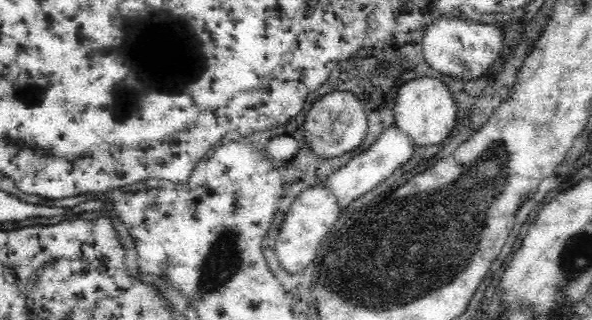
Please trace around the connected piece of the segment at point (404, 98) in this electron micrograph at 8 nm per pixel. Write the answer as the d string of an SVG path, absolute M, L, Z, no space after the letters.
M419 75L407 85L403 85L403 89L399 89L395 115L397 115L396 123L399 129L413 136L417 144L421 146L437 145L453 131L457 124L457 100L455 100L455 94L449 83L437 77Z

